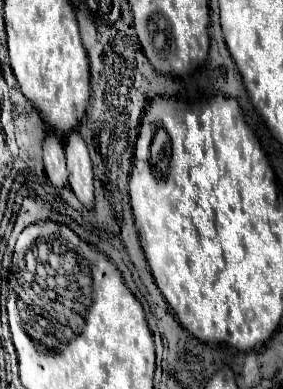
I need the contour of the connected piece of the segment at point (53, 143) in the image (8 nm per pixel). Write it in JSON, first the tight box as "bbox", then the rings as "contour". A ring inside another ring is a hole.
{"bbox":[43,132,67,188],"contour":[[[49,132],[43,142],[43,162],[45,162],[45,174],[51,180],[55,188],[67,186],[67,168],[65,168],[65,150],[63,142]]]}

